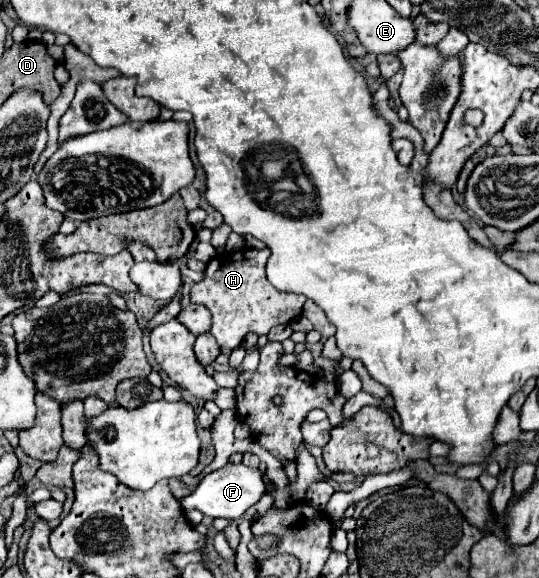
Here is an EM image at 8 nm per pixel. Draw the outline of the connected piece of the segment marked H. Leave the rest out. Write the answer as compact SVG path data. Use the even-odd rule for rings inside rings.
M244 248L240 252L222 254L212 258L206 266L206 278L192 286L190 300L194 304L202 304L212 312L212 336L216 338L222 350L232 350L242 344L248 332L256 332L258 336L268 334L270 328L278 324L288 324L296 316L302 314L302 306L306 302L300 294L286 294L276 290L266 278L266 260L270 252Z

